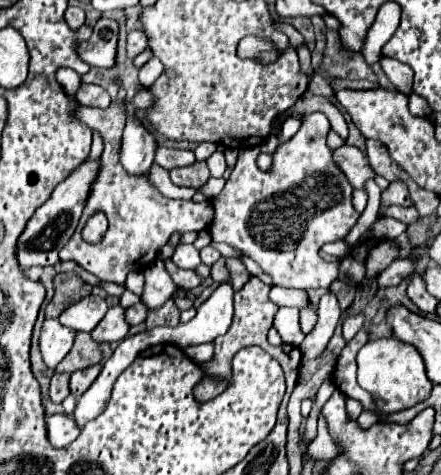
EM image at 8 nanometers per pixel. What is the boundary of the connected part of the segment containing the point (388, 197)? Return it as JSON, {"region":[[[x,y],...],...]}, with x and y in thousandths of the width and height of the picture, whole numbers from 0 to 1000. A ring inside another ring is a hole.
{"region":[[[887,383],[878,400],[864,404],[864,442],[873,442],[878,434],[887,429],[909,429],[909,434],[932,434],[932,421],[927,421],[927,404],[923,404],[923,392],[909,387],[909,383]]]}

